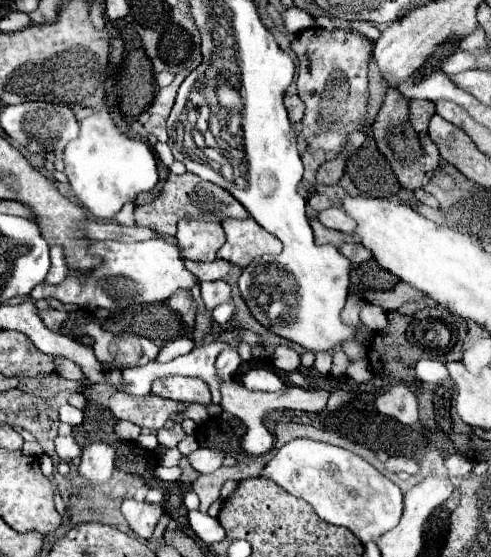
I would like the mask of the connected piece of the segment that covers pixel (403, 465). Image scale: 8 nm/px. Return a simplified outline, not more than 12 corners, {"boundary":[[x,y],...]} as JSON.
{"boundary":[[390,457],[386,469],[392,473],[420,471],[418,463],[406,457]]}

